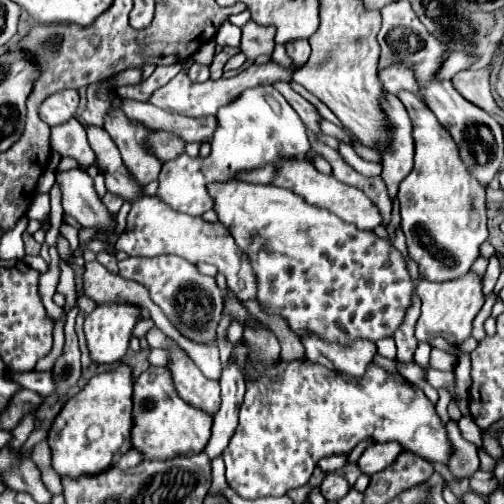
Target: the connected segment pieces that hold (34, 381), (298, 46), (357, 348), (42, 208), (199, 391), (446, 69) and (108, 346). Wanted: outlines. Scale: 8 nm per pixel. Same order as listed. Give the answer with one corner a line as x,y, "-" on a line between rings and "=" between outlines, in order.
10,371
10,375
12,375
12,379
18,379
18,383
24,389
36,391
42,397
48,397
48,395
56,393
56,389
58,389
58,383
56,383
52,371
26,371
26,373
=
298,39
296,43
288,43
286,53
288,53
288,57
294,61
294,65
300,67
300,65
304,65
304,63
308,61
308,57
310,57
310,43
308,43
306,39
=
314,335
302,339
306,347
306,359
316,365
324,365
330,371
346,373
352,377
364,377
374,355
374,343
352,343
352,347
336,347
334,343
324,343
=
38,193
36,199
32,201
32,207
28,209
26,217
44,221
44,219
48,219
48,215
50,215
50,197
48,197
48,193
=
152,327
146,333
148,345
166,349
170,353
168,369
172,373
172,383
176,393
192,407
216,415
220,409
220,383
202,375
202,371
194,365
194,361
184,353
170,337
166,337
158,327
=
460,51
460,53
450,53
450,55
448,55
448,59
444,61
444,65
438,69
436,77
438,77
440,81
450,79
450,77
452,77
456,71
468,69
472,61
474,61
474,59
472,59
470,55
464,55
464,51
=
126,301
96,305
84,321
90,357
96,363
112,363
122,359
128,351
128,341
140,315
140,307

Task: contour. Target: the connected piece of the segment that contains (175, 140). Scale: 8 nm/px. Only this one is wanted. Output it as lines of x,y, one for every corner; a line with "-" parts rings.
160,131
160,133
154,133
152,137
148,137
150,141
150,147
152,147
152,153
162,161
170,161
174,157
178,157
180,153
184,153
184,139
174,135
174,133
166,133
166,131

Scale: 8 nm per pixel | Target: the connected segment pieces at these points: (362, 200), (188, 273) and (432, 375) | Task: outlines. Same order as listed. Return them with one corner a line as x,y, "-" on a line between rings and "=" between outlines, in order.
280,159
278,175
272,183
278,187
290,189
296,195
302,195
308,203
324,207
324,209
332,211
334,215
338,215
340,219
344,219
346,223
354,223
360,229
374,229
374,227
382,225
380,209
358,187
350,187
350,185
338,181
334,175
320,173
316,167
312,167
312,163
308,163
304,159
284,159
284,161
=
174,255
152,259
128,257
120,261
118,267
124,279
132,279
148,287
152,301
166,313
166,317
182,335
198,343
212,343
216,339
216,325
222,319
222,293
216,287
214,277
200,275
196,271
196,265
=
428,369
426,371
426,381
434,389
440,389
440,387
454,389
454,373
444,373
444,371
438,371
438,369

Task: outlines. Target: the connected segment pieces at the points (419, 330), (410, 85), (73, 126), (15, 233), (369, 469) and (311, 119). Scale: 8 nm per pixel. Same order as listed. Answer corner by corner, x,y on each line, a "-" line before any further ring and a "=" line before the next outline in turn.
470,271
464,279
452,283
428,283
426,279
418,281
416,293
422,301
422,313
416,323
416,339
430,343
436,337
446,337
452,347
458,347
472,333
472,321
484,305
482,281
=
392,65
384,71
380,71
380,81
386,91
398,95
400,91
412,91
418,93
418,81
410,67
406,65
=
70,119
68,123
52,127
52,149
62,157
72,157
84,165
96,163
94,151
86,141
86,131
78,119
=
20,219
12,231
8,231
1,239
1,259
9,261
20,261
25,256
24,241
22,233
28,225
28,219
=
372,443
362,455
360,459
356,461
358,469
364,473
364,475
374,475
382,469
386,469
394,459
396,455
402,451
402,447
398,443
=
276,81
274,83
274,89
278,89
286,97
286,101
296,109
297,114
310,131
314,131
314,133
320,131
318,123
320,123
322,117
318,115
318,111
314,109
312,103
308,103
302,95
298,95
296,91
292,91
292,87
286,81

